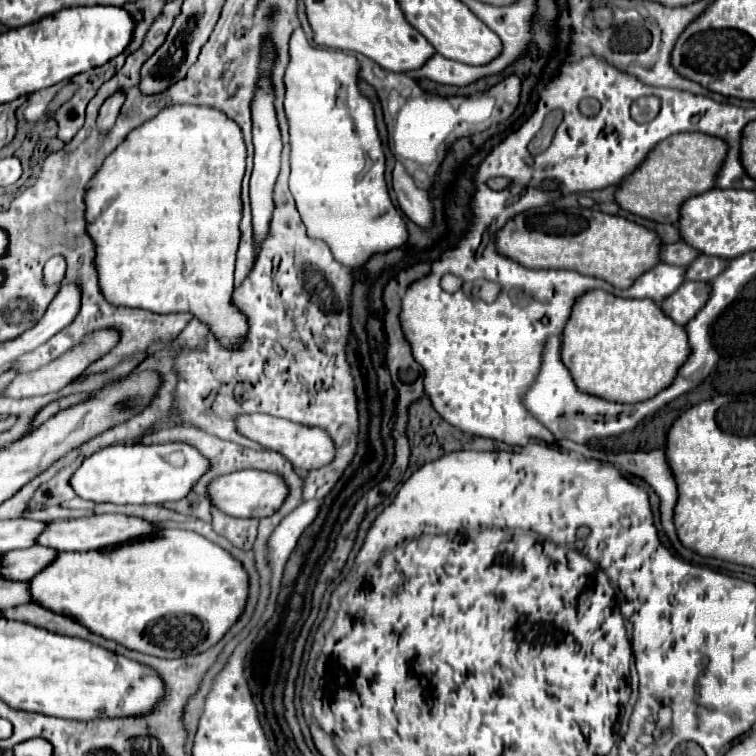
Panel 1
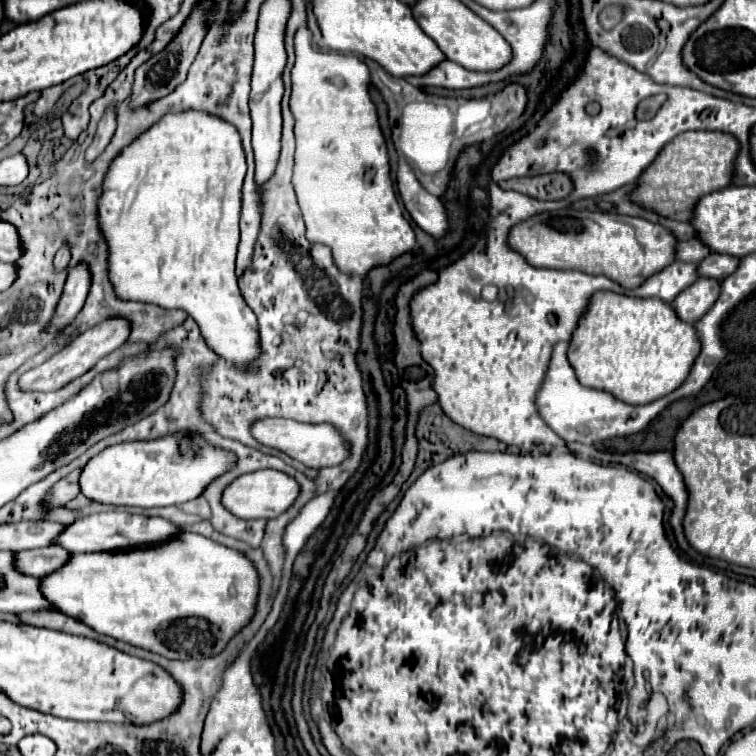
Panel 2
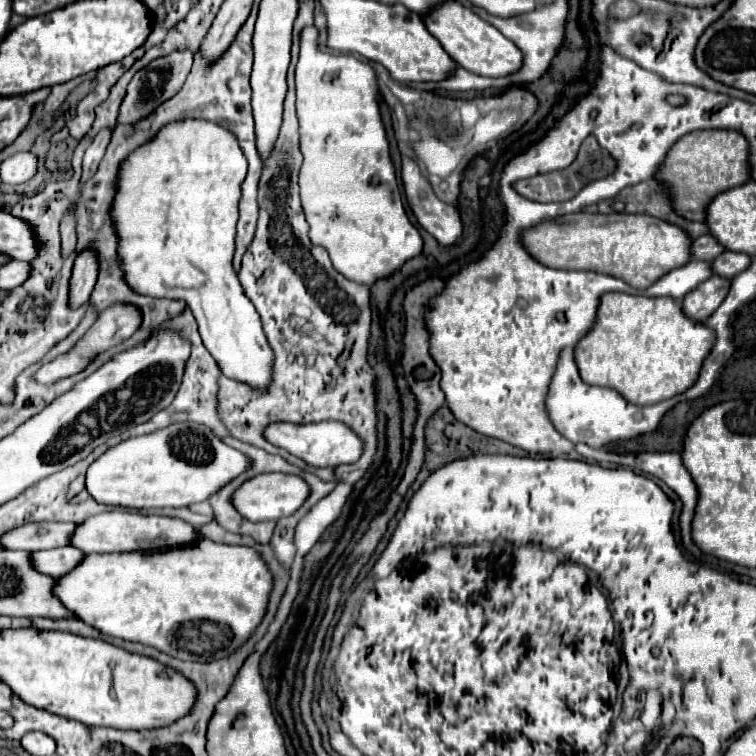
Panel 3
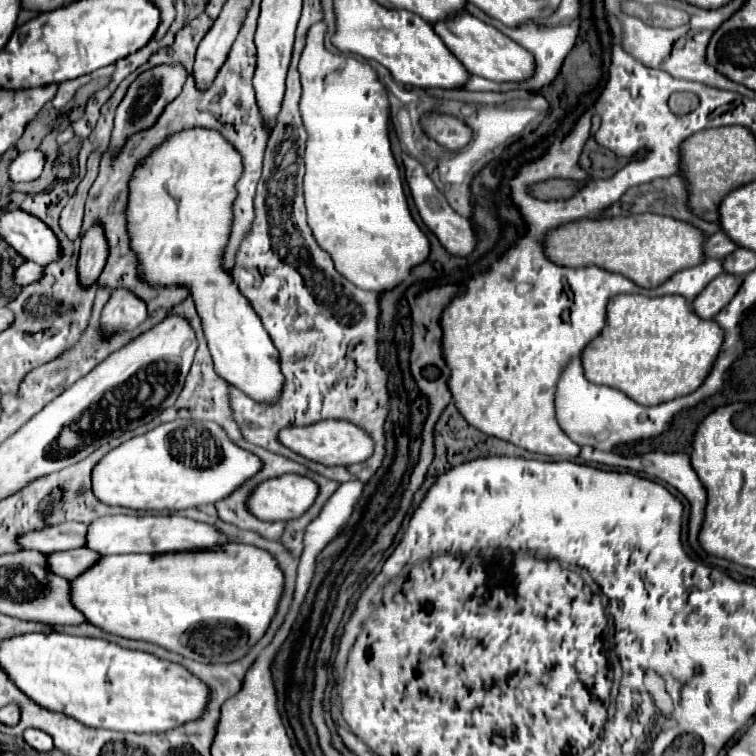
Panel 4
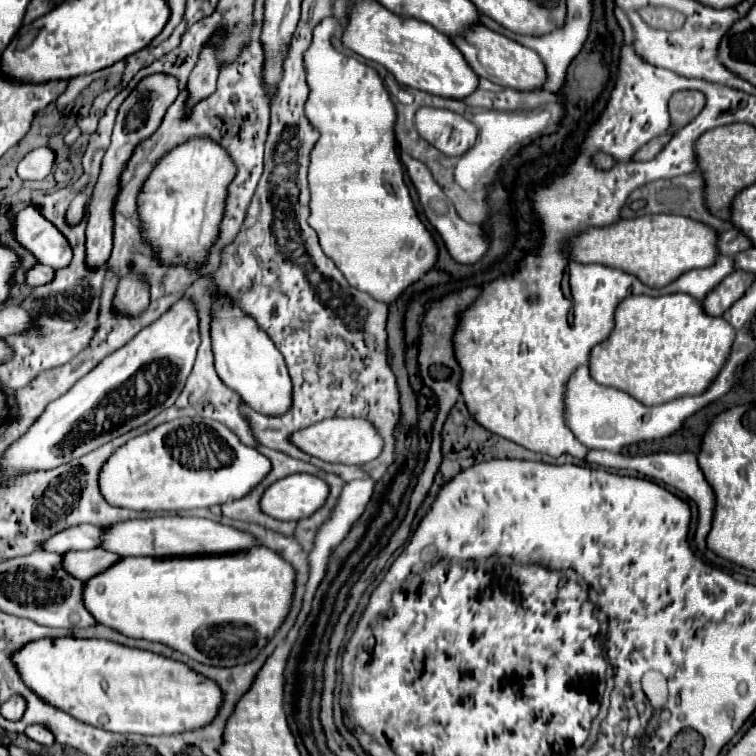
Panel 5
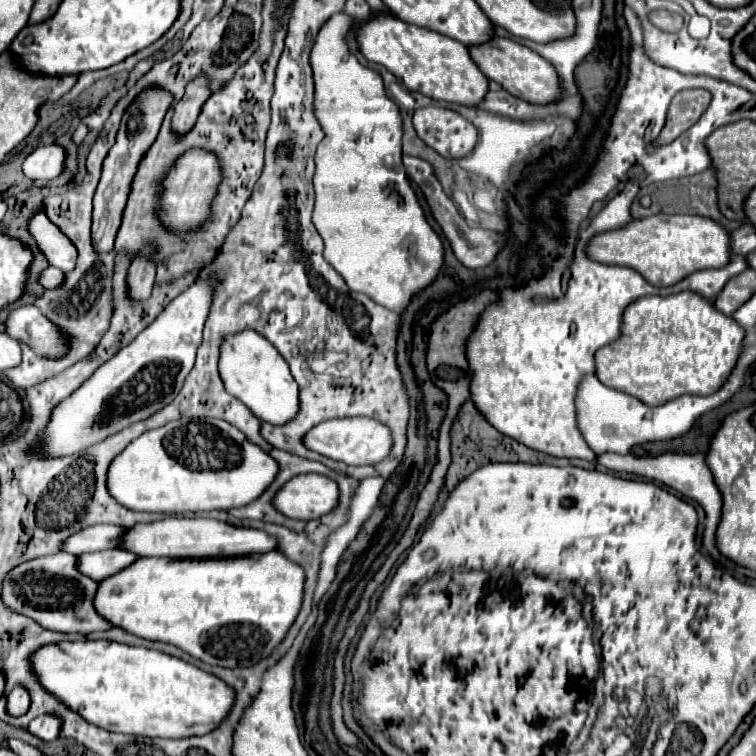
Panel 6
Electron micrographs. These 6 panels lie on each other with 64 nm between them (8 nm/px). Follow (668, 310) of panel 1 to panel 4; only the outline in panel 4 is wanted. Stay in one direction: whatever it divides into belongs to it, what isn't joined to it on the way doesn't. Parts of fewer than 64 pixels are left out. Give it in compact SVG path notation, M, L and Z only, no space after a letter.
M732 274L716 276L716 280L712 280L704 288L704 292L700 292L700 296L692 300L694 314L704 320L712 320L738 292L740 282L742 282L740 276L732 276Z

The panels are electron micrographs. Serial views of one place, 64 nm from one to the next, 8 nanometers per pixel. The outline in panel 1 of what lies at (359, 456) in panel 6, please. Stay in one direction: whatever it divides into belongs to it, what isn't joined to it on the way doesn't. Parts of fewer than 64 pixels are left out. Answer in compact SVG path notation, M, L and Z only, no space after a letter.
M240 414L240 416L236 416L236 430L242 436L258 442L260 446L270 448L270 450L282 454L294 468L300 468L300 470L322 468L322 466L330 464L332 458L334 458L334 454L336 454L334 444L332 444L330 436L324 430L320 430L320 428L308 428L308 426L290 422L290 420L284 420L284 418L276 418L276 416Z

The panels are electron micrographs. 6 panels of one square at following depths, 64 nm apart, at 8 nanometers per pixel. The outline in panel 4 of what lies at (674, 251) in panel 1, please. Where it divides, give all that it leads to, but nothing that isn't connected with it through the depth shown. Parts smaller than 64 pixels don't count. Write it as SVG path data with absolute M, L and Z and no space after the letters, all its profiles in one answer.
M716 232L716 234L707 237L704 243L704 258L723 260L724 256L732 253L732 250L736 250L736 246L722 232Z

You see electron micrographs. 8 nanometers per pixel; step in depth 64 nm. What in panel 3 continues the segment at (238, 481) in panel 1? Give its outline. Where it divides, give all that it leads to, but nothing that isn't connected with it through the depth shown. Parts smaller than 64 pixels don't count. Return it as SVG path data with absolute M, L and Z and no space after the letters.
M268 472L268 474L258 474L250 480L246 480L234 494L232 494L232 504L234 508L248 520L258 522L258 520L280 520L284 516L290 516L300 508L308 496L308 484L294 474L280 474L280 472Z

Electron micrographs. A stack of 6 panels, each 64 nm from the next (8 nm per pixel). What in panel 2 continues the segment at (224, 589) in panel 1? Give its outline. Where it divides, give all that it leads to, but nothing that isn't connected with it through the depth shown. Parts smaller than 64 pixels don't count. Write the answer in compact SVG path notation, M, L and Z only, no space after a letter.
M180 532L172 544L156 548L132 548L128 552L72 554L64 568L40 578L40 592L64 612L92 630L150 650L164 658L206 658L224 650L228 640L250 622L258 596L258 574L252 562L238 550L226 548L194 532Z

